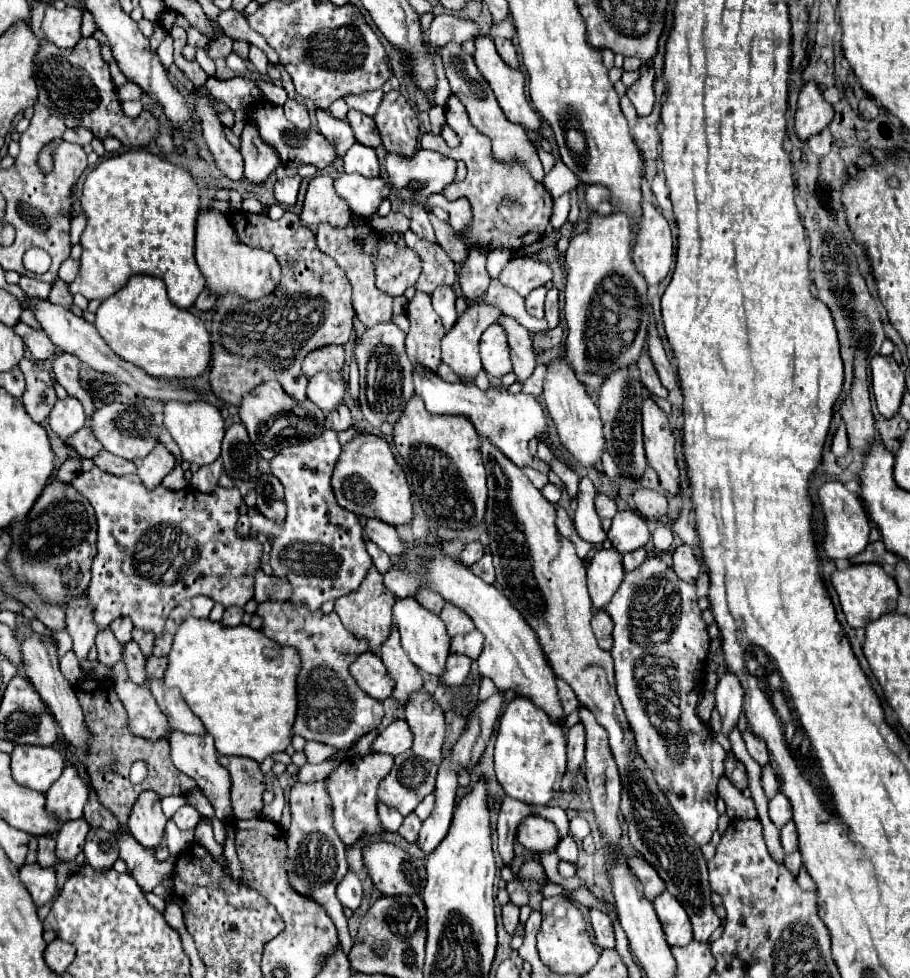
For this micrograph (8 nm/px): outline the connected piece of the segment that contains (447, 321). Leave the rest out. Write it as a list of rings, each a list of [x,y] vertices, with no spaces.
[[[446,284],[436,288],[436,292],[432,292],[432,306],[440,314],[446,330],[450,330],[452,324],[456,324],[456,318],[458,318],[456,310],[454,310],[454,302],[456,302],[454,290],[448,288]]]

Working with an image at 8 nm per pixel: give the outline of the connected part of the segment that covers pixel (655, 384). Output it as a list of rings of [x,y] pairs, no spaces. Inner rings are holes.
[[[642,352],[640,358],[638,358],[638,370],[640,370],[640,380],[642,380],[642,384],[644,384],[648,390],[652,390],[658,398],[668,398],[668,390],[660,384],[658,374],[656,374],[656,370],[654,370],[654,364],[652,364],[652,360],[650,360],[650,356],[648,356],[646,352]]]

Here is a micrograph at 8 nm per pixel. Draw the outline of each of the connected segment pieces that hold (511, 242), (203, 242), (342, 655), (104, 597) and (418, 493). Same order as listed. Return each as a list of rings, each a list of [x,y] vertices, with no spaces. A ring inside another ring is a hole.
[[[454,94],[446,102],[446,120],[448,120],[448,126],[458,134],[462,144],[458,148],[448,148],[448,144],[440,136],[424,134],[420,140],[420,146],[426,150],[436,150],[448,158],[466,162],[468,176],[462,182],[454,182],[446,186],[444,196],[448,200],[468,198],[472,204],[474,220],[468,228],[468,236],[460,236],[460,238],[466,244],[478,242],[480,248],[470,250],[466,262],[460,268],[458,282],[466,300],[478,300],[488,290],[488,284],[490,284],[490,276],[486,272],[486,254],[494,248],[510,248],[510,250],[522,248],[522,246],[536,242],[540,236],[544,236],[544,232],[548,230],[550,214],[552,214],[552,196],[546,192],[546,188],[540,182],[528,176],[526,168],[518,164],[512,164],[512,166],[500,164],[492,156],[492,146],[490,146],[488,136],[484,136],[472,126],[466,108]],[[504,198],[508,198],[512,204],[504,204]]]
[[[212,206],[200,208],[196,222],[196,262],[208,282],[208,288],[216,296],[234,292],[248,300],[258,300],[274,292],[280,280],[280,264],[270,252],[254,250],[242,244],[232,228],[232,222],[228,220],[228,212],[214,210]]]
[[[286,600],[286,602],[264,602],[258,606],[256,614],[264,620],[262,632],[268,638],[276,640],[282,646],[296,646],[302,656],[302,670],[298,674],[298,716],[294,724],[294,734],[300,734],[304,740],[316,740],[316,742],[334,746],[338,750],[344,750],[344,748],[350,748],[358,738],[362,738],[370,730],[378,728],[384,716],[382,702],[368,696],[356,684],[356,680],[352,680],[352,674],[350,674],[352,660],[356,660],[356,656],[366,654],[368,644],[364,644],[364,640],[356,640],[356,636],[352,636],[344,628],[336,612],[330,612],[330,614],[324,614],[322,610],[308,612],[306,604],[296,604]]]
[[[96,466],[80,472],[72,480],[72,486],[88,498],[98,516],[98,554],[92,564],[88,598],[94,604],[94,620],[100,630],[110,626],[114,618],[128,616],[136,628],[158,636],[172,608],[180,600],[204,594],[204,586],[206,596],[220,602],[224,608],[246,606],[246,602],[254,598],[254,574],[260,570],[264,546],[258,538],[238,536],[236,524],[242,504],[238,488],[226,490],[218,486],[210,494],[202,494],[194,488],[170,490],[166,486],[146,490],[136,474],[114,476]]]
[[[412,396],[394,424],[394,446],[410,470],[410,486],[428,520],[436,526],[472,528],[484,520],[488,486],[480,454],[480,438],[466,416],[440,416],[424,408],[420,396]]]

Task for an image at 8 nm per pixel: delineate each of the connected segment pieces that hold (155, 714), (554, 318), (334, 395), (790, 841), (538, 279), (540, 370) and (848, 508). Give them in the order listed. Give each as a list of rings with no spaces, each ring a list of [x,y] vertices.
[[[118,662],[110,670],[110,678],[112,678],[116,694],[126,710],[128,728],[134,736],[148,738],[154,742],[158,738],[168,738],[174,732],[174,728],[168,724],[168,718],[160,710],[156,698],[148,690],[148,686],[138,686],[128,680],[124,662]]]
[[[556,288],[548,290],[548,296],[546,296],[546,320],[548,320],[548,326],[550,326],[550,328],[556,328],[558,322],[560,322],[558,290],[556,290]]]
[[[320,372],[308,380],[306,396],[312,400],[324,414],[336,410],[344,402],[344,380],[340,372]]]
[[[794,820],[784,824],[784,828],[782,828],[782,846],[784,846],[786,854],[792,854],[798,848],[798,832],[794,826]]]
[[[518,256],[504,266],[498,278],[504,286],[516,290],[520,296],[528,296],[534,288],[552,280],[552,268],[548,262],[540,262],[532,256]]]
[[[538,364],[538,368],[534,370],[534,374],[526,382],[522,382],[522,386],[524,386],[522,392],[540,398],[542,396],[542,386],[544,386],[542,384],[544,382],[544,372],[546,372],[546,366],[544,364]]]
[[[826,482],[824,486],[820,486],[818,490],[818,498],[820,498],[820,506],[824,512],[824,552],[836,560],[836,558],[852,558],[856,554],[860,554],[866,546],[868,546],[868,534],[870,534],[870,520],[868,514],[858,498],[858,494],[846,490],[844,484],[840,482]]]

